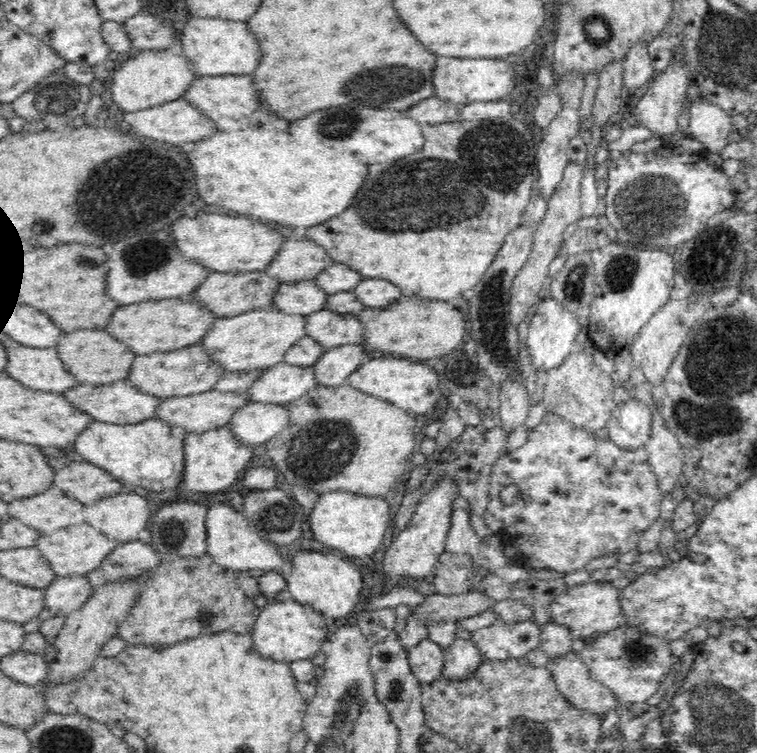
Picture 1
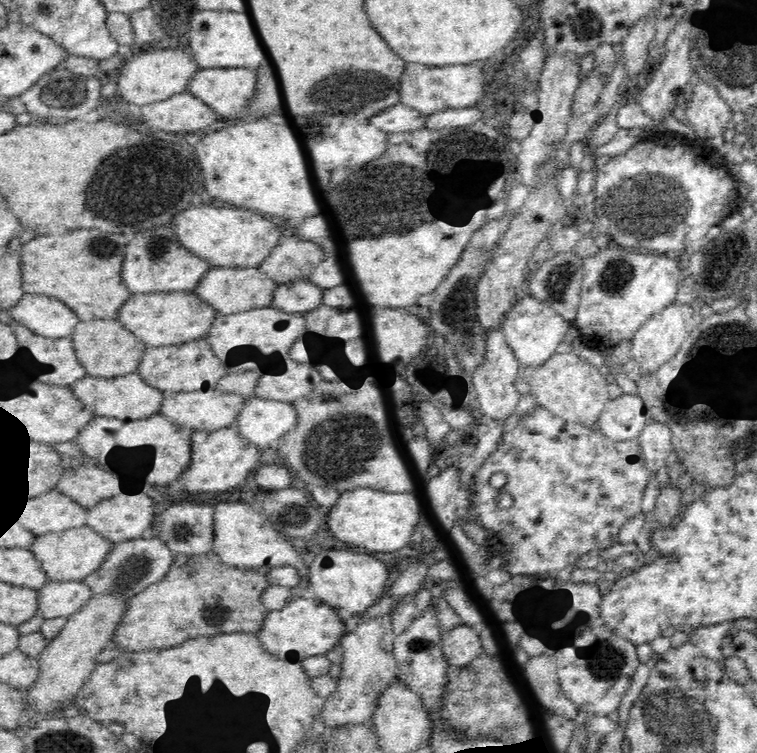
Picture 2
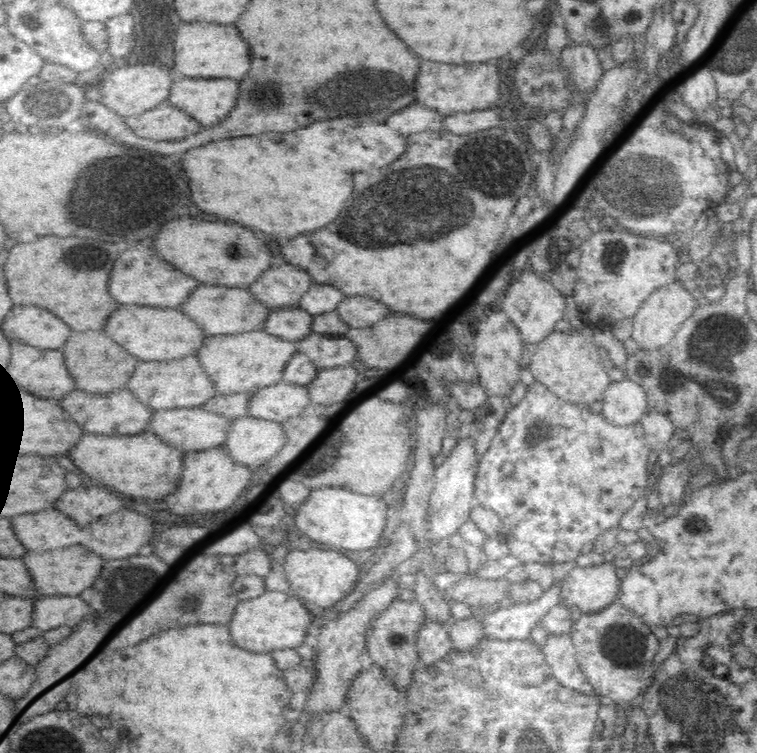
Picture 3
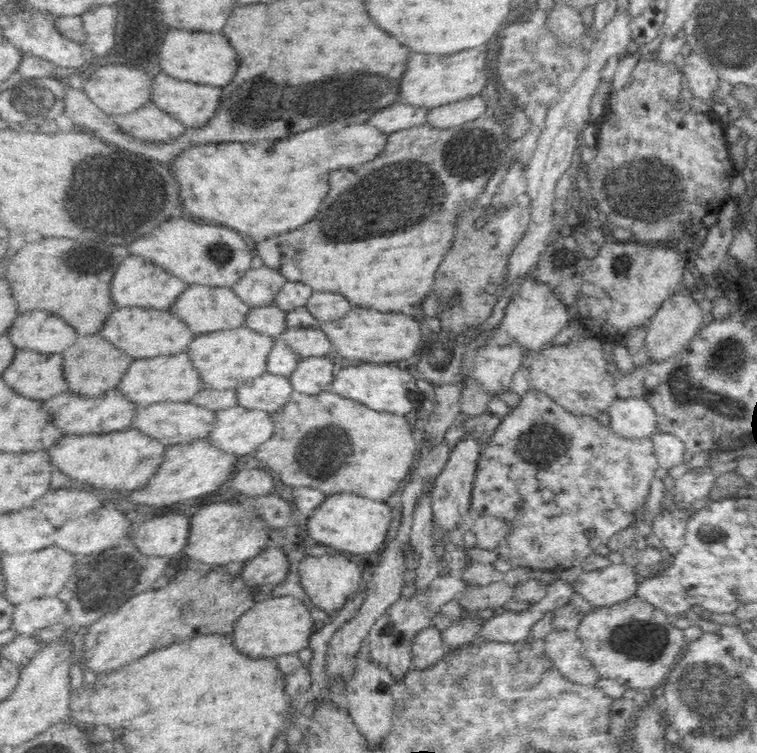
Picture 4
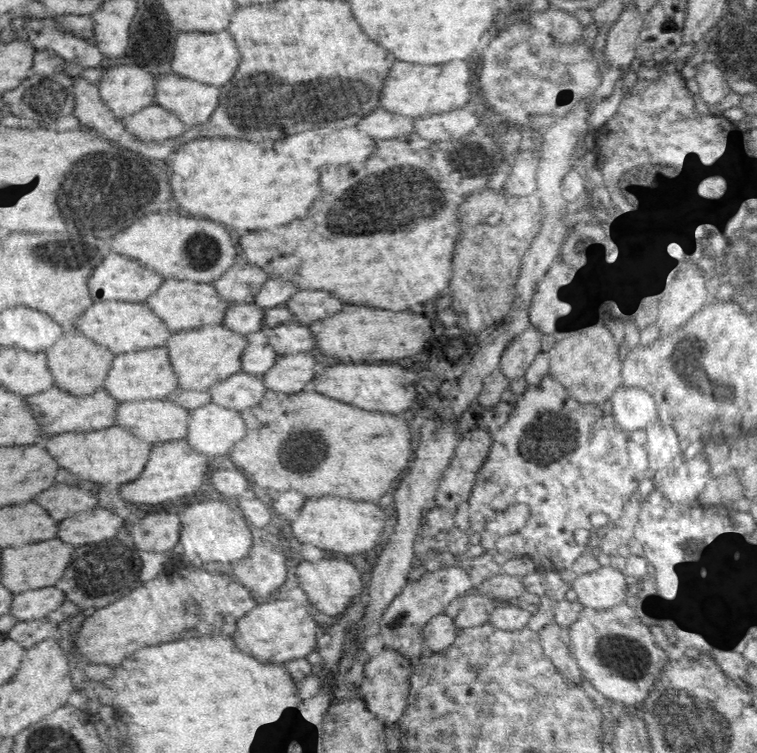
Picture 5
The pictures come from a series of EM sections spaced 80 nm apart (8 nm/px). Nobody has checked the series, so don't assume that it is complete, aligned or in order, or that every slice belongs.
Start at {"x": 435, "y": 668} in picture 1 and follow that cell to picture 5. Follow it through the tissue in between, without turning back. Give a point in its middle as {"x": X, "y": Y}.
{"x": 441, "y": 632}

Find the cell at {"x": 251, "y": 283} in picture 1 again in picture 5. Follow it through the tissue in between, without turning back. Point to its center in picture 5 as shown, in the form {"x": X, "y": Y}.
{"x": 185, "y": 306}

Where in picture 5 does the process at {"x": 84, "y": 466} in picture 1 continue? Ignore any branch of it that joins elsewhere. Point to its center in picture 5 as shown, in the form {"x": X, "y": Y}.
{"x": 62, "y": 500}

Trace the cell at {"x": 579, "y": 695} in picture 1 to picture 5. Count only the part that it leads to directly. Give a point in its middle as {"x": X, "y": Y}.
{"x": 558, "y": 646}

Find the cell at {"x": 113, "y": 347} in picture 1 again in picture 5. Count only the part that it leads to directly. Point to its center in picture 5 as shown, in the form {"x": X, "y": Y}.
{"x": 80, "y": 365}

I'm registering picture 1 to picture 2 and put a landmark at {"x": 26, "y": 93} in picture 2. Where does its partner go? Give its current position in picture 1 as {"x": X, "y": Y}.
{"x": 14, "y": 98}

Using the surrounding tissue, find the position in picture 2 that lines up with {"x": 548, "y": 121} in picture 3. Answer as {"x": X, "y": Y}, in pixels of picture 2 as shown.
{"x": 523, "y": 117}

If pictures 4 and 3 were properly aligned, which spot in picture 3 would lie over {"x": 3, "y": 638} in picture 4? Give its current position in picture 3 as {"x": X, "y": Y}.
{"x": 17, "y": 636}

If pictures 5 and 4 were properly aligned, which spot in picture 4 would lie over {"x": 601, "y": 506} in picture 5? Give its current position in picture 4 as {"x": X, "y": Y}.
{"x": 608, "y": 502}

